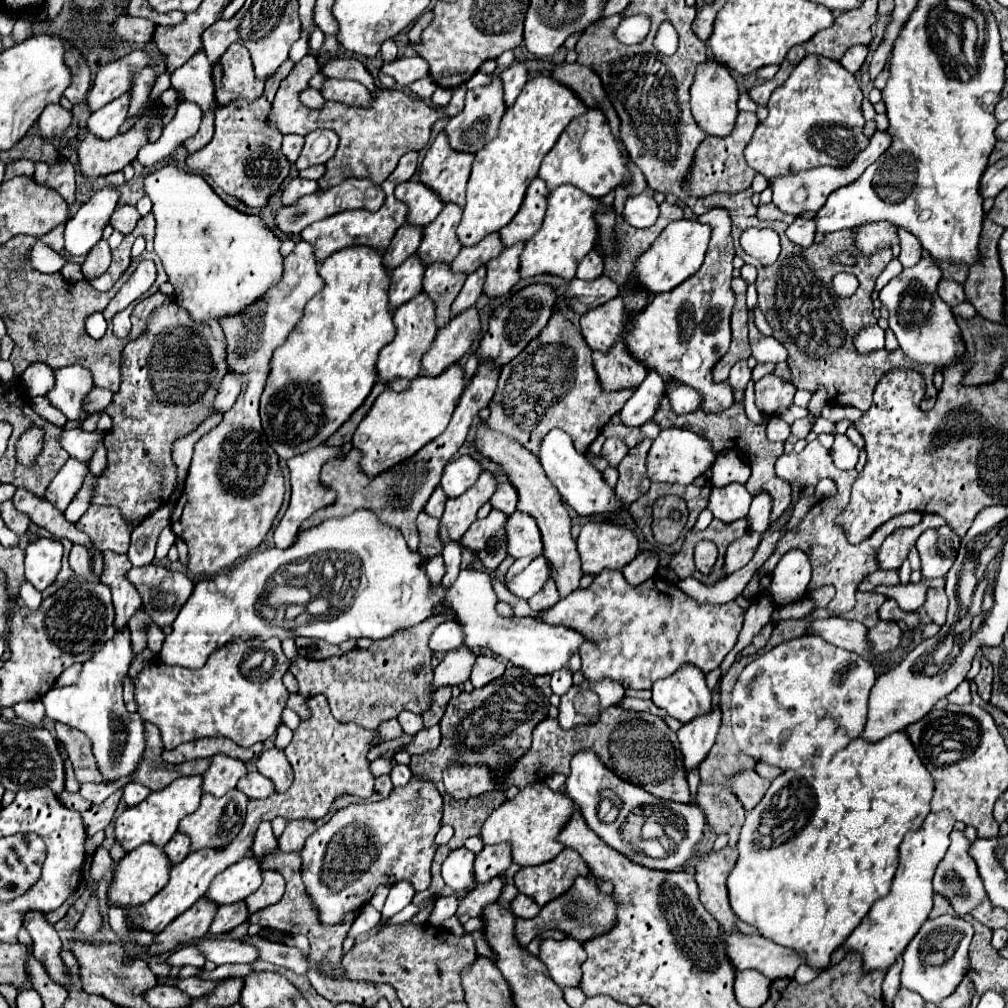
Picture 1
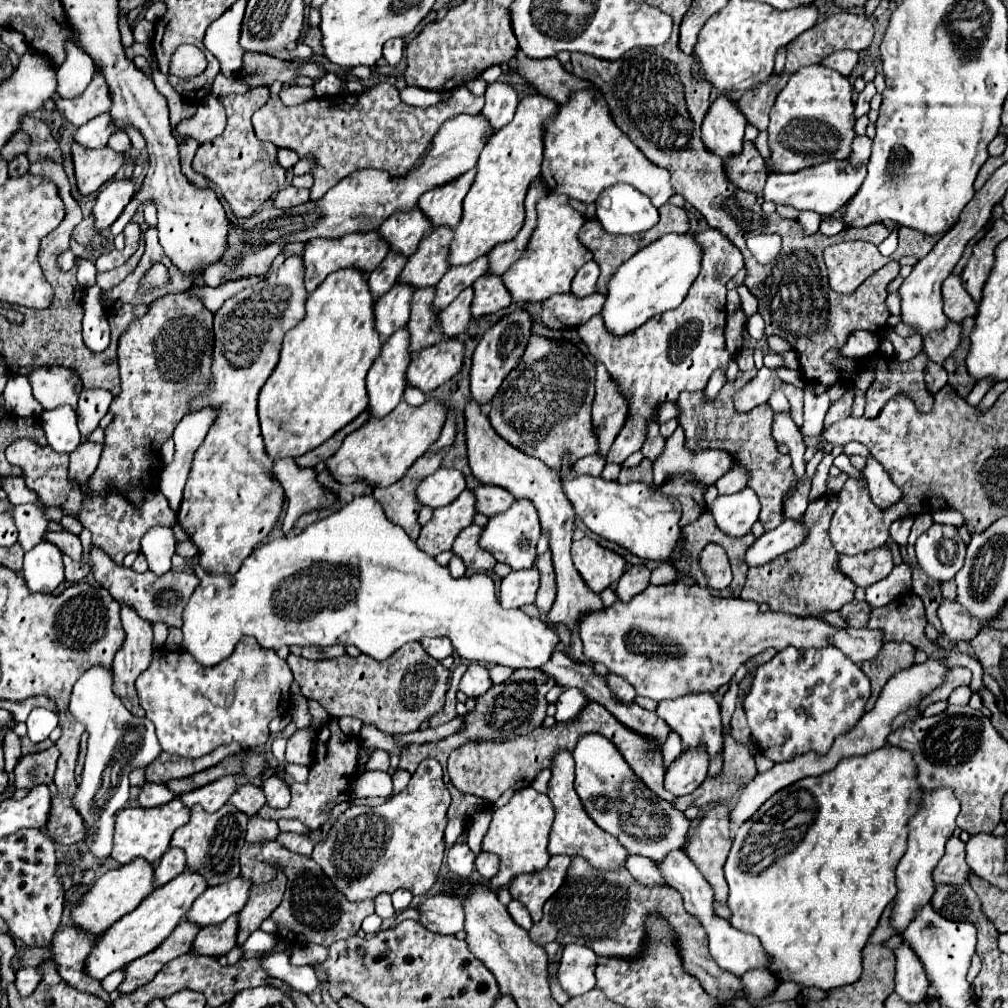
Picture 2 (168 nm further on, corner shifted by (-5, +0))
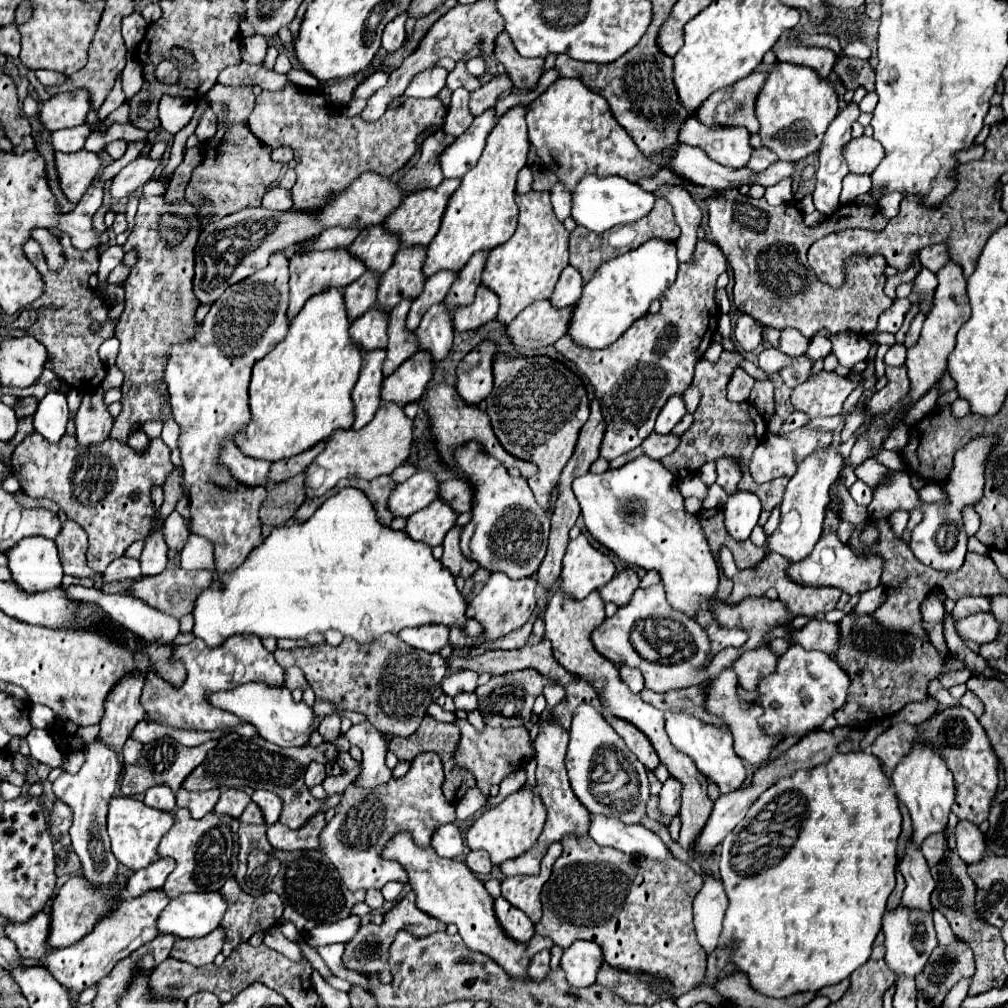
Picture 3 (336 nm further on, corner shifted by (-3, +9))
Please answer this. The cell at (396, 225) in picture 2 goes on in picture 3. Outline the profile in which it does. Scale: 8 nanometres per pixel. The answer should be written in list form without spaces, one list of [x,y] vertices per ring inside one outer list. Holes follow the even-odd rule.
[[[375,224],[361,230],[349,246],[349,252],[353,252],[353,256],[361,256],[369,270],[383,274],[391,266],[395,252],[401,248],[401,238],[397,236],[399,234],[389,232],[383,224]]]

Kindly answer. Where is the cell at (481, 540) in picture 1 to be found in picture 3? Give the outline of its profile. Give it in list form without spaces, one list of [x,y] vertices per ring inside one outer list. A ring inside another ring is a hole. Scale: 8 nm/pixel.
[[[455,526],[453,530],[447,532],[445,542],[443,542],[445,552],[443,552],[441,562],[443,562],[445,568],[449,568],[455,576],[461,574],[461,576],[467,578],[467,576],[471,576],[471,574],[479,568],[479,564],[475,564],[475,560],[465,558],[465,554],[461,552],[461,548],[459,548],[459,534],[461,534],[461,530],[463,530],[461,526]]]

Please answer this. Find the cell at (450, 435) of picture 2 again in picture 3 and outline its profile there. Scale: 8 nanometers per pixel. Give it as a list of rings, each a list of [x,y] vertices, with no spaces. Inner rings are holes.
[[[405,462],[401,468],[397,468],[397,472],[393,472],[391,474],[391,478],[395,480],[395,482],[403,482],[403,480],[407,480],[411,474],[415,474],[417,472],[417,466],[413,464],[413,462]]]

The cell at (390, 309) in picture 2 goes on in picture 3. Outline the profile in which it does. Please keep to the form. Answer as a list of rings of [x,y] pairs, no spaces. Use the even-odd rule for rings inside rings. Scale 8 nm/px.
[[[375,306],[371,310],[367,310],[361,318],[353,320],[353,324],[351,324],[353,338],[357,338],[361,348],[365,348],[365,350],[385,348],[387,330],[389,330],[389,312],[375,308]]]

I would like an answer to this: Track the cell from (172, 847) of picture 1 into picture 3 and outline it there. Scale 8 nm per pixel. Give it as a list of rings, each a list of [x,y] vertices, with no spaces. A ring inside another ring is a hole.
[[[157,858],[153,864],[149,864],[149,868],[141,868],[137,872],[133,872],[127,880],[127,896],[135,898],[141,896],[147,890],[155,890],[161,888],[167,880],[167,876],[173,872],[175,868],[175,860],[173,858]]]

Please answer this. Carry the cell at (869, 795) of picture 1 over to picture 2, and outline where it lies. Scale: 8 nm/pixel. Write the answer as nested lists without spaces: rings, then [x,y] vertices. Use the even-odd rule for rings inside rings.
[[[885,745],[877,751],[871,751],[867,755],[859,755],[859,757],[847,757],[841,759],[839,765],[829,771],[823,773],[819,777],[807,777],[801,779],[781,791],[777,791],[773,797],[769,797],[769,801],[765,801],[757,813],[745,821],[739,829],[737,835],[733,839],[733,847],[729,851],[727,863],[723,867],[725,871],[725,879],[729,883],[729,899],[727,905],[731,909],[731,917],[729,923],[739,929],[739,931],[747,931],[753,933],[755,937],[759,937],[767,957],[771,959],[771,963],[767,965],[767,969],[779,979],[779,981],[793,981],[797,983],[801,989],[807,987],[817,987],[821,991],[831,991],[835,987],[841,985],[851,985],[855,981],[859,981],[863,965],[861,965],[861,951],[867,945],[869,935],[873,933],[873,929],[879,923],[881,913],[885,911],[885,907],[893,901],[895,893],[897,893],[897,885],[895,885],[895,865],[899,863],[899,857],[903,857],[905,849],[907,849],[907,819],[913,813],[913,805],[909,803],[909,797],[913,793],[921,793],[921,787],[915,779],[915,763],[911,759],[911,753],[905,753],[903,749]]]

